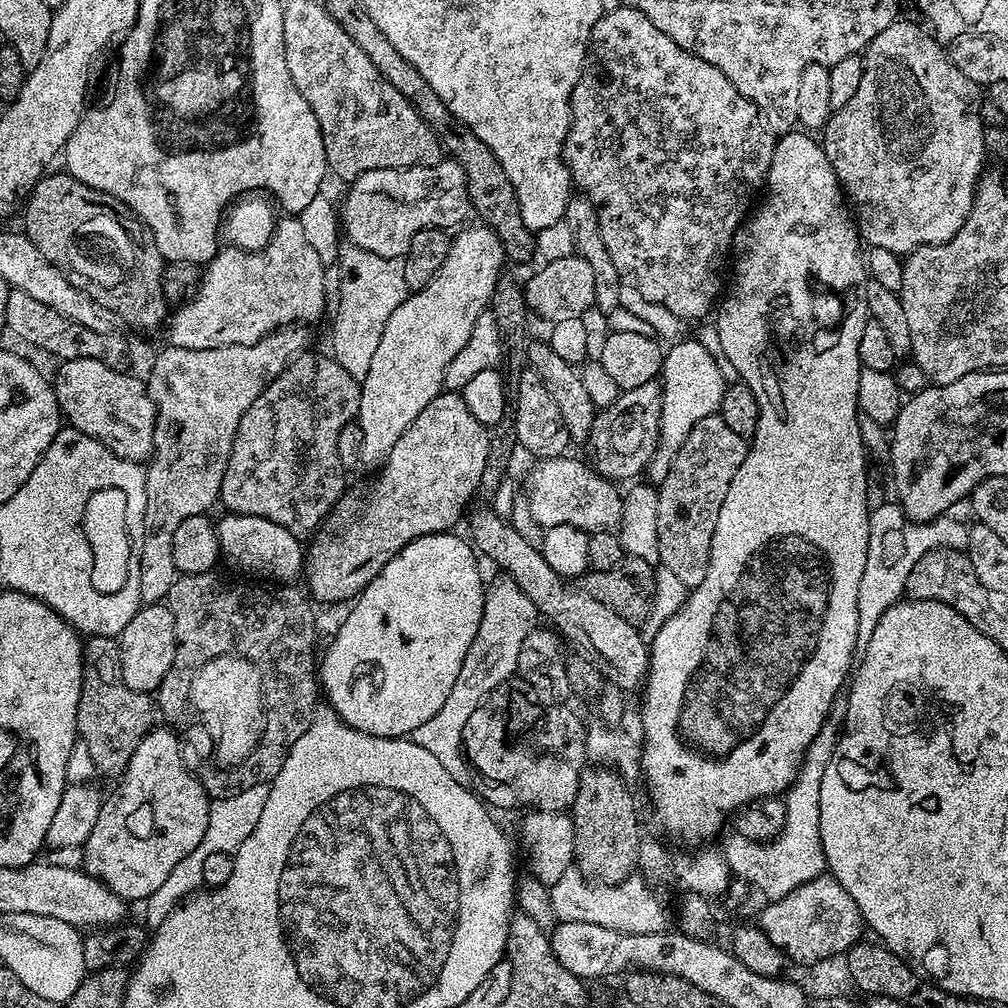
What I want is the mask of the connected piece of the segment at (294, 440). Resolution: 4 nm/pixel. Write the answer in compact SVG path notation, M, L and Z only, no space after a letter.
M305 350L289 363L254 398L250 410L242 414L234 434L234 446L222 478L219 503L228 512L266 518L289 530L297 538L309 535L323 523L333 505L346 491L346 466L338 458L338 434L360 415L360 381L355 380L331 355L319 356Z

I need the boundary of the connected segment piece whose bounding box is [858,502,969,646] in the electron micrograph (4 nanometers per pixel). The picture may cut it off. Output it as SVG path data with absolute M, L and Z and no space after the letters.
M899 503L880 504L871 509L868 517L868 553L866 566L862 568L862 582L858 586L858 645L870 642L870 634L874 634L874 626L878 626L878 618L905 595L904 583L914 570L914 562L922 558L932 548L968 547L967 523L955 520L955 515L945 514L937 520L928 520L924 524L908 519Z

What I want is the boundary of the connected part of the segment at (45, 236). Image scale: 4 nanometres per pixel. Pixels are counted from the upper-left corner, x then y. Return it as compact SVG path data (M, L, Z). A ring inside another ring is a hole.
M49 171L32 185L23 205L23 235L34 242L42 254L46 254L50 263L60 268L74 287L85 292L99 308L115 319L117 316L122 323L140 332L150 331L155 324L163 325L170 315L170 301L163 294L166 261L154 242L154 234L150 234L146 225L109 192L94 190L86 186L86 182L78 182L78 178L69 176L67 171L59 171Z

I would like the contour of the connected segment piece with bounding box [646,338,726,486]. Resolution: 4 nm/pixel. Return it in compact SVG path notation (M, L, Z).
M685 338L673 343L663 353L660 441L646 469L646 476L653 480L653 485L659 486L664 481L672 459L676 457L682 442L686 442L686 434L694 430L696 423L702 418L719 413L725 387L726 381L722 370L718 370L718 362L714 362L710 350L706 350L699 339Z

